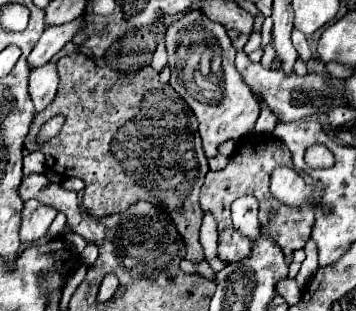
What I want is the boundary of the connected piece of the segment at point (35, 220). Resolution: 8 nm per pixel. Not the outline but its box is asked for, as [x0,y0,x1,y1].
[20,202,56,242]

